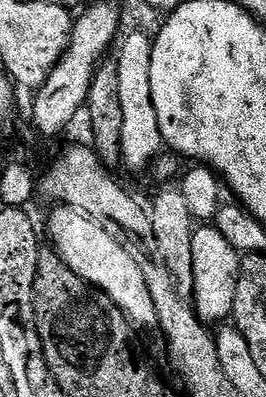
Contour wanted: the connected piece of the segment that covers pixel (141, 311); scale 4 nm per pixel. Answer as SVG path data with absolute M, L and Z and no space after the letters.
M66 206L52 207L51 217L47 220L47 228L51 231L51 240L54 251L62 256L66 264L76 272L80 278L92 288L98 288L100 292L107 293L112 298L117 298L117 303L125 313L128 321L136 329L156 327L155 311L153 310L153 300L149 298L149 288L145 286L145 278L141 278L141 270L137 270L137 264L133 262L133 258L129 258L129 254L125 254L125 250L121 250L117 246L117 242L113 242L113 238L109 238L109 234L105 234L105 230L101 230L101 226L90 216L86 216L84 212L79 212L75 208Z

